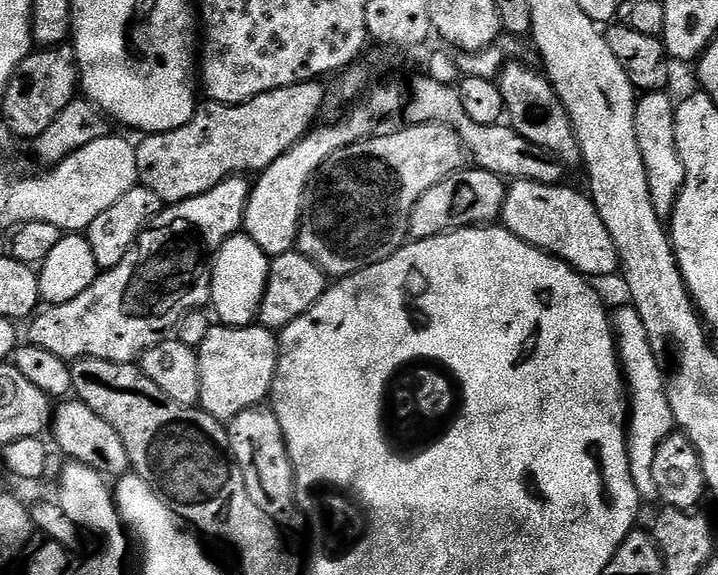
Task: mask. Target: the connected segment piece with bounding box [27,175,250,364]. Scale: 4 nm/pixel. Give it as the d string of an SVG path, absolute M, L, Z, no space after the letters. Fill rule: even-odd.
M239 175L229 176L206 194L165 207L158 217L158 223L145 228L118 266L101 271L96 281L86 286L78 298L70 298L70 302L65 304L53 304L37 311L28 324L32 325L28 328L27 339L42 346L42 350L50 350L50 354L58 354L58 358L69 362L86 358L98 358L115 364L139 361L146 350L175 333L187 312L203 309L211 301L212 265L219 248L244 227L244 211L250 191L249 181L244 180L247 179Z

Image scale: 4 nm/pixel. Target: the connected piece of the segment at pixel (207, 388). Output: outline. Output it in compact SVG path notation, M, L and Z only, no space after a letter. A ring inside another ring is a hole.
M217 323L200 343L198 378L200 379L199 407L221 422L233 420L242 410L263 405L271 397L276 367L282 362L276 345L277 333L259 326L229 327Z

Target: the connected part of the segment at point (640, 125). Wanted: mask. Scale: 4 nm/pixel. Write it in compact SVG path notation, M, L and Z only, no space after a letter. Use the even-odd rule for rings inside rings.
M646 92L637 99L634 110L634 134L638 138L638 150L642 150L642 162L646 166L646 182L650 186L650 198L654 202L654 210L662 218L672 215L672 208L676 205L676 195L684 184L684 167L682 158L678 158L678 150L674 142L674 118L676 106L672 105L666 92Z

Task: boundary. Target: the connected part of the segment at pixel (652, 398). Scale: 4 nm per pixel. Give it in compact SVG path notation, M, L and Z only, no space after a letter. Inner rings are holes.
M620 308L611 313L610 319L612 331L616 334L626 391L630 397L630 415L626 420L630 474L634 478L634 486L638 486L641 501L656 502L660 500L660 495L658 486L654 486L654 454L658 454L658 446L662 446L664 439L674 431L670 402L664 393L664 371L660 368L654 350L650 350L650 338L646 338L646 326L642 318L638 318L636 308Z

